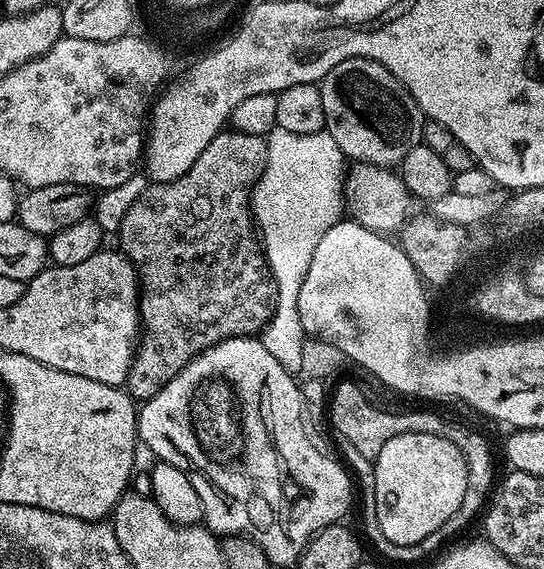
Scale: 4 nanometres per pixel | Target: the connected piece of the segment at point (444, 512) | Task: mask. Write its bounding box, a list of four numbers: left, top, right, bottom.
[374,433,468,545]

